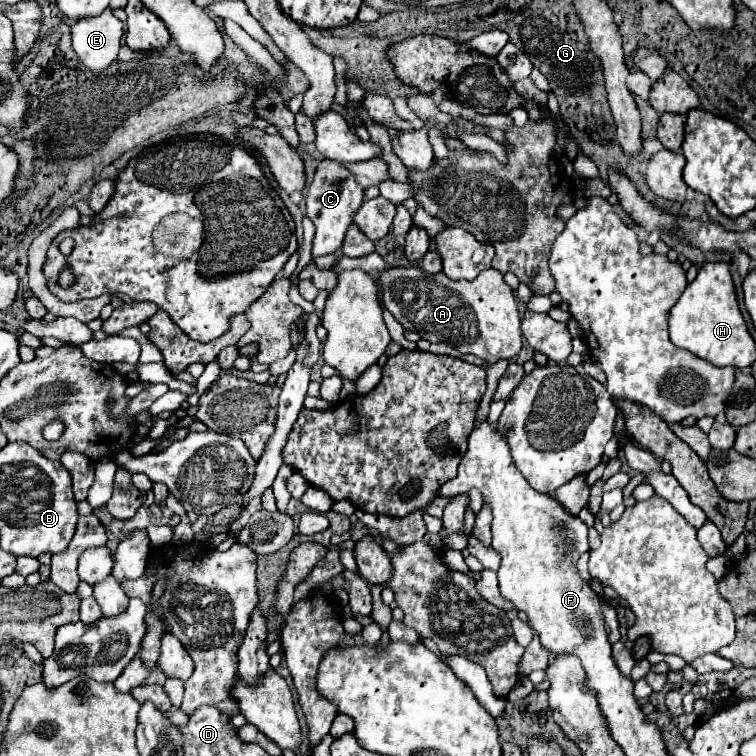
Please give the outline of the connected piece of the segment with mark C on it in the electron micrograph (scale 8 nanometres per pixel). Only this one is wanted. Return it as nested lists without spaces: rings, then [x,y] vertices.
[[[324,159],[318,163],[314,181],[306,187],[306,215],[312,219],[316,233],[312,241],[312,257],[322,257],[336,253],[342,247],[344,235],[348,231],[348,225],[352,223],[354,213],[362,205],[364,189],[354,181],[354,177],[340,165],[330,159]]]

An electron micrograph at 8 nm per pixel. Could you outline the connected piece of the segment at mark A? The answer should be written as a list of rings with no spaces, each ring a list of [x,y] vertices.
[[[390,267],[382,273],[378,283],[382,289],[382,303],[396,317],[396,321],[404,329],[418,333],[430,343],[448,343],[460,353],[472,353],[476,357],[482,357],[490,365],[500,359],[510,361],[522,349],[522,329],[516,297],[514,291],[504,283],[502,273],[496,269],[482,271],[474,281],[452,281],[444,273],[426,275],[418,267]]]

